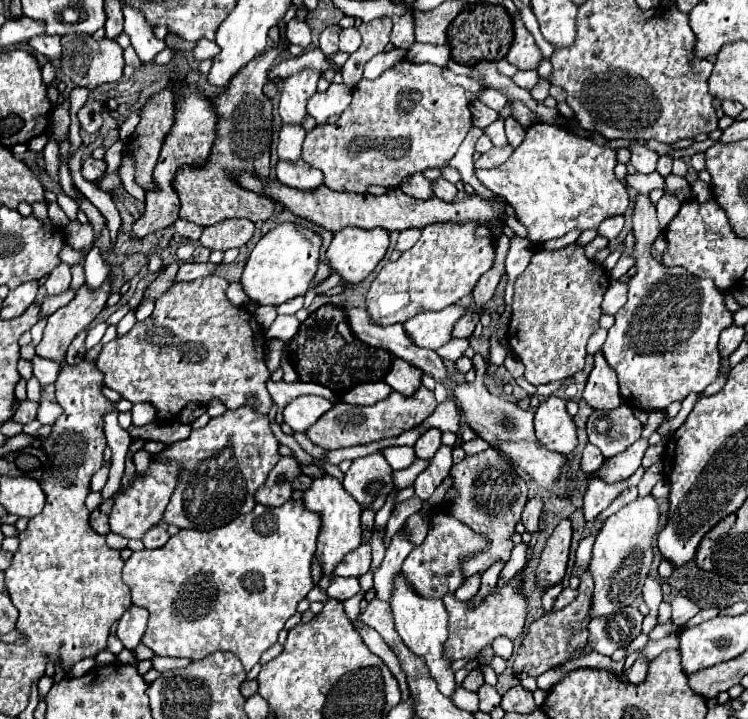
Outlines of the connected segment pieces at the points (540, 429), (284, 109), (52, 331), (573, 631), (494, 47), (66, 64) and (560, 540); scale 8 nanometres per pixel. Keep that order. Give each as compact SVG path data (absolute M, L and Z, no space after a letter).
M550 396L538 406L534 430L536 438L558 454L570 454L578 444L574 420L566 412L566 400L558 396Z
M304 68L284 80L280 88L280 116L284 122L302 122L306 116L306 102L316 92L320 74L318 70Z
M110 280L96 292L90 292L86 286L82 286L78 290L76 298L68 306L56 310L46 320L44 338L36 346L36 354L42 358L62 362L74 336L78 336L78 332L86 330L90 326L90 322L104 308L104 304L108 300L108 292L110 292Z
M584 572L580 576L580 586L578 586L578 596L572 604L568 604L562 610L544 614L542 618L534 620L528 630L526 636L518 648L518 654L514 658L514 674L522 680L526 676L540 676L542 672L550 670L552 666L558 666L562 662L566 662L570 656L574 656L582 646L586 646L588 642L588 612L590 612L590 598L594 592L594 580L590 576L590 572Z
M466 4L464 10L454 18L454 24L448 28L448 44L450 44L450 58L460 64L478 64L482 60L498 62L510 50L514 40L512 18L504 6L494 4Z
M66 34L66 36L62 36L60 70L76 86L94 88L96 84L104 84L104 82L118 82L122 78L122 70L124 70L122 48L110 38L96 42L90 34Z
M562 520L552 536L548 538L538 568L536 568L536 584L540 588L550 588L554 584L560 584L566 572L566 562L568 562L568 548L570 548L570 538L572 538L572 526L570 520Z

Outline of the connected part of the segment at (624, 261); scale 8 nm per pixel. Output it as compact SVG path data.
M623 254L610 272L610 279L612 281L618 280L622 275L625 275L634 264L635 260L633 257Z

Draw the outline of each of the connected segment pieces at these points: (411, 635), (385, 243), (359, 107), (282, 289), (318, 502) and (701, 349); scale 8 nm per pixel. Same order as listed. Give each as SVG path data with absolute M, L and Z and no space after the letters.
M396 574L394 580L394 592L392 592L392 614L394 614L394 628L400 634L402 642L410 648L410 652L418 658L424 658L424 664L430 672L430 676L436 680L438 690L444 696L452 696L458 688L454 680L454 672L450 668L452 660L444 660L444 642L448 636L448 612L438 598L422 598L416 592L412 592L410 584L404 580L402 574Z
M344 228L334 234L330 248L326 250L326 260L334 272L338 272L346 282L362 282L384 258L390 246L388 230L384 228Z
M402 58L384 70L376 80L360 80L352 92L350 106L340 114L340 118L334 124L320 124L306 134L302 158L310 166L322 170L324 186L330 190L364 194L372 184L398 188L400 182L414 172L444 168L446 162L458 152L470 128L470 104L464 96L464 88L450 84L442 76L442 68L436 64L416 64Z
M280 224L260 238L256 248L252 250L244 272L242 272L242 288L250 300L266 306L280 306L290 298L302 296L316 274L318 258L320 258L322 238L302 226L296 224Z
M320 476L320 478L312 478L312 484L310 488L304 490L304 496L302 496L302 502L306 504L306 510L314 510L322 516L322 532L318 534L318 550L316 550L316 556L320 560L320 566L324 570L324 574L332 576L332 570L334 566L354 548L358 548L360 544L360 534L362 534L362 528L360 528L360 514L362 514L362 508L358 506L358 502L344 490L342 482L334 476Z
M638 194L634 200L632 232L636 238L634 258L638 272L628 282L628 302L616 312L616 322L608 330L608 338L602 346L602 354L610 368L616 370L620 382L620 394L624 404L640 408L644 412L664 410L672 402L682 402L690 392L704 392L708 384L718 378L720 372L720 354L718 354L718 336L724 328L732 326L732 312L724 304L724 294L714 288L710 278L698 278L686 272L686 268L674 266L668 268L662 262L650 256L653 241L660 235L662 228L656 220L656 206L650 202L648 194Z

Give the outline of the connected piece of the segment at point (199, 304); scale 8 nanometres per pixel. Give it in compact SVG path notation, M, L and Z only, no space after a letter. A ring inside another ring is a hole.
M218 276L172 284L162 296L156 298L152 316L136 322L124 338L114 338L104 344L96 360L98 370L104 374L104 386L116 390L132 404L150 402L156 408L160 422L168 422L168 416L176 416L188 402L210 404L212 400L220 400L228 410L234 410L246 402L246 396L254 396L258 410L266 414L272 398L266 390L270 372L264 364L264 330L250 312L230 304L224 294L226 286L228 282Z

